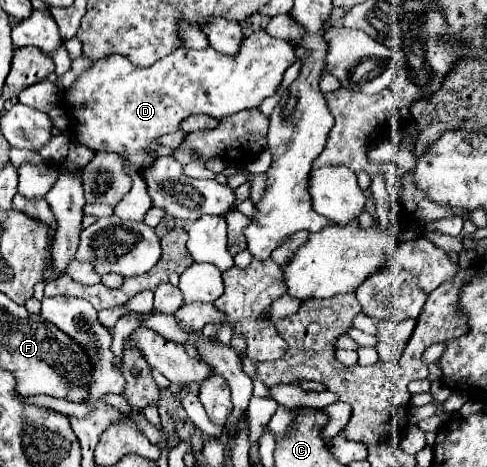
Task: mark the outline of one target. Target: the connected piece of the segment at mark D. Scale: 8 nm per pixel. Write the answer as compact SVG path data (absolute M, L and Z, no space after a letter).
M256 31L244 39L244 45L236 57L228 57L216 53L212 47L204 51L180 47L168 57L156 61L152 67L136 67L126 57L112 55L100 61L94 61L86 71L82 71L76 83L70 89L60 93L60 107L66 111L70 119L70 133L72 133L72 119L74 119L74 137L78 143L90 147L92 151L112 151L130 161L130 175L132 175L132 189L124 195L124 199L114 207L114 215L122 221L144 221L146 211L152 207L152 199L146 191L146 181L142 173L150 169L156 161L156 139L160 135L178 131L180 123L190 115L210 115L216 119L228 117L232 113L260 107L266 97L272 97L282 83L284 71L296 61L294 55L296 47L284 39L276 39L266 31Z

